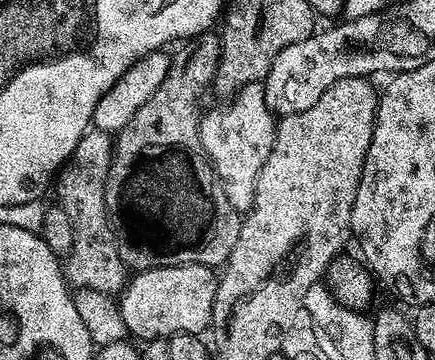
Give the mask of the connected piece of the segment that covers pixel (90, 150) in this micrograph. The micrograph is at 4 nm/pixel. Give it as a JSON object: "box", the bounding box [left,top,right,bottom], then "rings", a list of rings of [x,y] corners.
{"box":[55,132,127,294],"rings":[[[85,132],[55,177],[57,196],[61,199],[58,200],[59,206],[67,210],[67,218],[71,218],[71,226],[75,230],[75,246],[63,260],[66,281],[74,289],[94,288],[117,294],[127,283],[127,269],[119,258],[117,243],[113,240],[113,225],[109,222],[105,205],[105,183],[109,167],[113,165],[114,143],[114,137],[108,132]]]}

